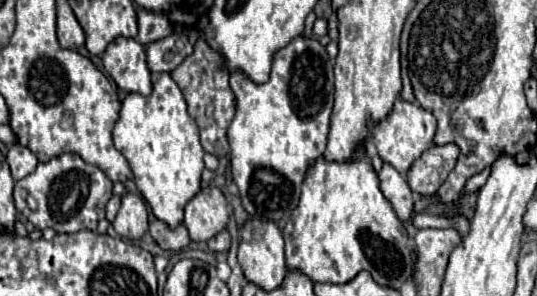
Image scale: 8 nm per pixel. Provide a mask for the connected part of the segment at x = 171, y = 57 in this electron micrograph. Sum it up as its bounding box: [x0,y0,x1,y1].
[147,25,193,73]

